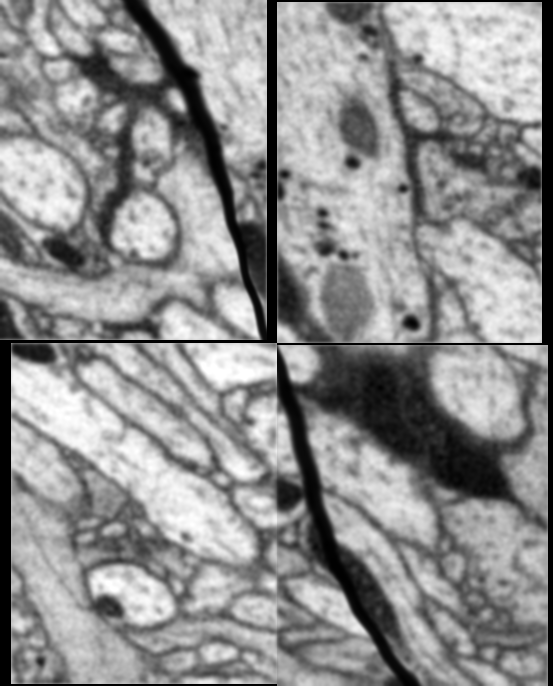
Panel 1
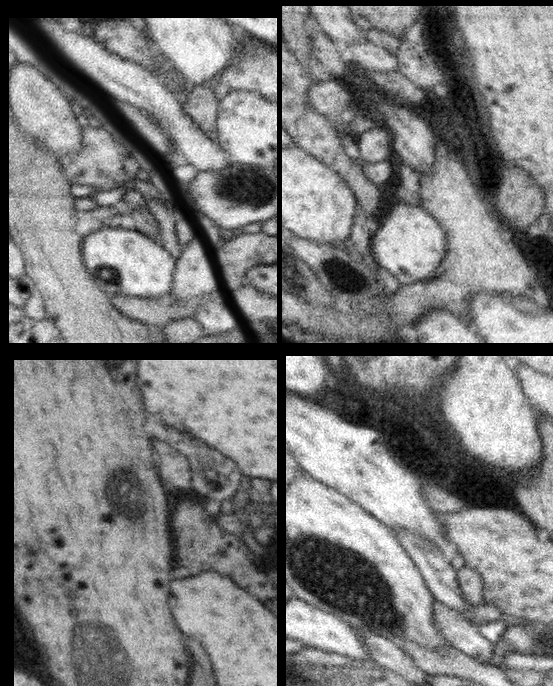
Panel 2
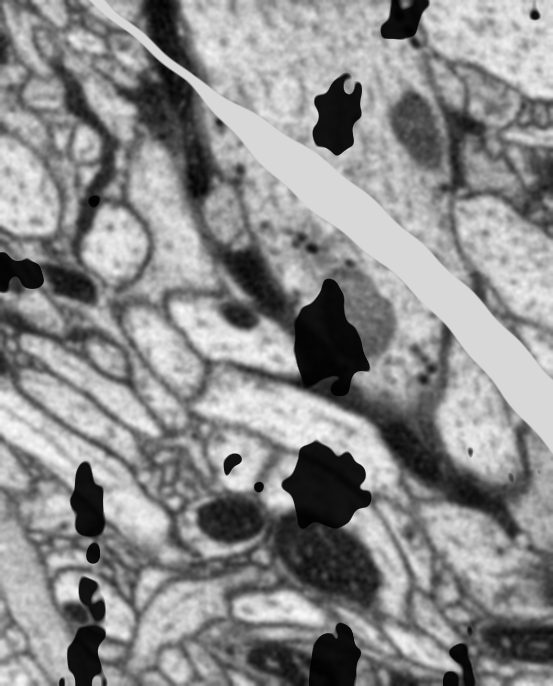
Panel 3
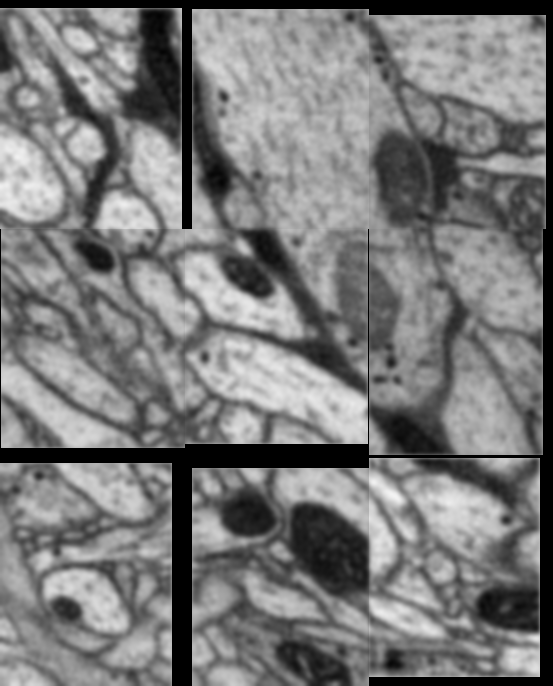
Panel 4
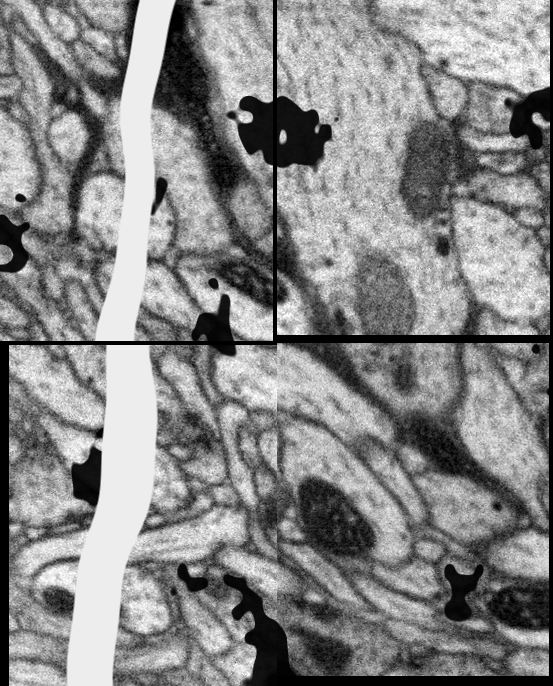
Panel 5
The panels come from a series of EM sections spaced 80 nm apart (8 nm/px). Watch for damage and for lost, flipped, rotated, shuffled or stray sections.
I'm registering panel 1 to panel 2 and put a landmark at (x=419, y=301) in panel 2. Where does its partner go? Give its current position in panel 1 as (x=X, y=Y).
(x=147, y=279)

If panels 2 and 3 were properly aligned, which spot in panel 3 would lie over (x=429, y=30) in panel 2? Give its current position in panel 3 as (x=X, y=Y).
(x=154, y=17)

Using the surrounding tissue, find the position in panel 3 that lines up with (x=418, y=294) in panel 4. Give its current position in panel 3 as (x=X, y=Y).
(x=416, y=311)

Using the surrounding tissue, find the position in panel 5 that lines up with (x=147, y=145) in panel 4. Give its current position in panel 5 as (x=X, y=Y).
(x=162, y=138)

